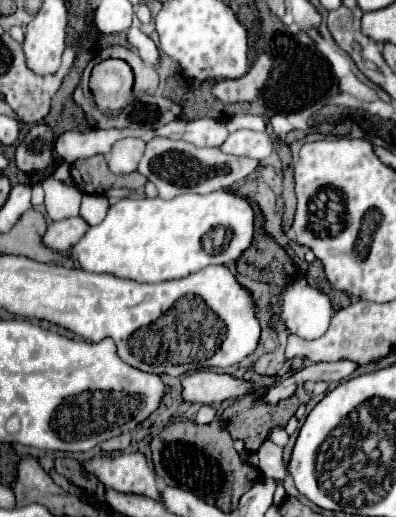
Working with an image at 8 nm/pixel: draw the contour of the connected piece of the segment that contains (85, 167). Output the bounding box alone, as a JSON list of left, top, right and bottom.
[71,156,147,194]

